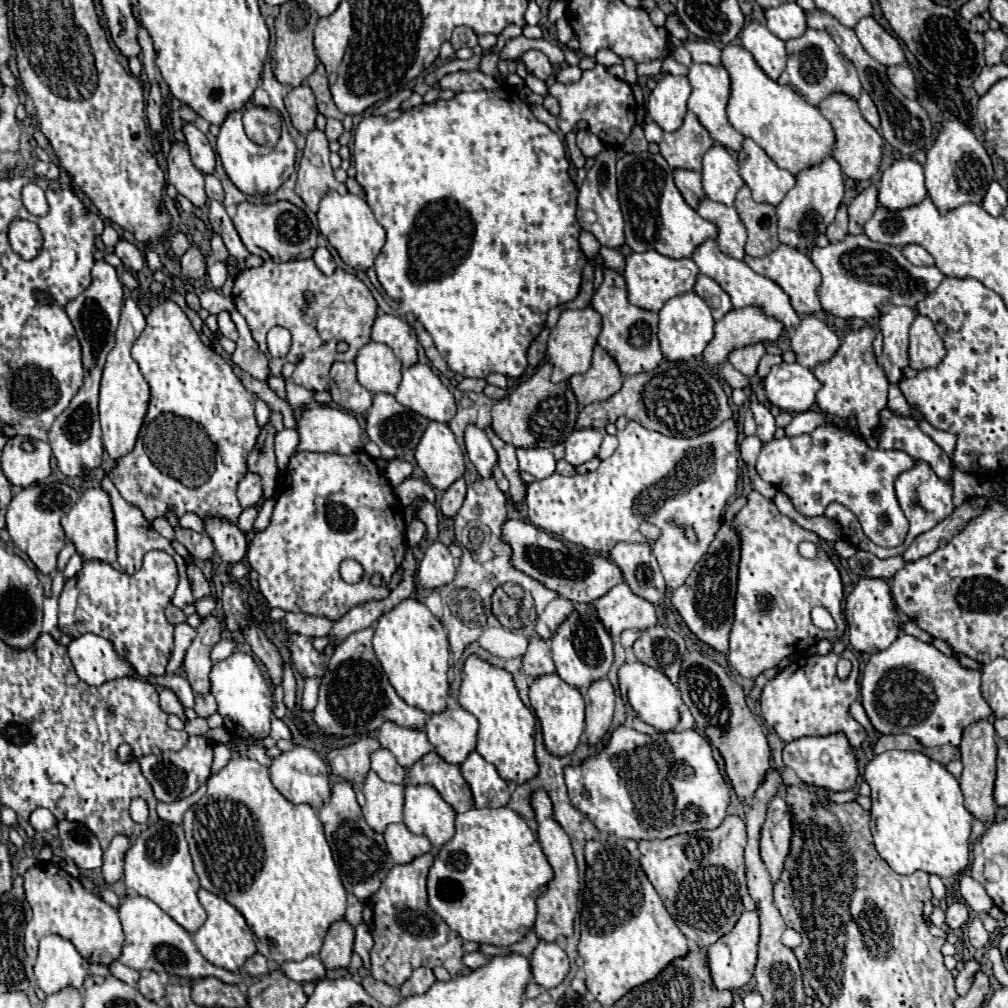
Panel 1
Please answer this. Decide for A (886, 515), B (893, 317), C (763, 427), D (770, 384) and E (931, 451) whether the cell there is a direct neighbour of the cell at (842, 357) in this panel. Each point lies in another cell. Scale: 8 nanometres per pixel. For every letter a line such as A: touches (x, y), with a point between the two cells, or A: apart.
A: touches (860, 434)
B: touches (883, 371)
C: apart
D: touches (819, 382)
E: touches (879, 416)

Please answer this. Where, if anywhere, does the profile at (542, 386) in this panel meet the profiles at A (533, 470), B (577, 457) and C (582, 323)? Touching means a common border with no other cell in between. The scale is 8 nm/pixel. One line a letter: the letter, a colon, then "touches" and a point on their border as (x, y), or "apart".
A: touches (534, 447)
B: touches (569, 435)
C: touches (551, 373)

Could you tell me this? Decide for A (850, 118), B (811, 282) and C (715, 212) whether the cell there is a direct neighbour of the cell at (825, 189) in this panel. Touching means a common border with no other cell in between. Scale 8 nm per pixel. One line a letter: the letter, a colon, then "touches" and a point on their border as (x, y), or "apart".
A: touches (839, 166)
B: touches (791, 247)
C: apart

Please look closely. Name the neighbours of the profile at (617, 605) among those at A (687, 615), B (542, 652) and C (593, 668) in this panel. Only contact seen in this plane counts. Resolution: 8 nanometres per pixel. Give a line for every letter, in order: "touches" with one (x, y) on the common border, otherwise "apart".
A: apart
B: apart
C: touches (601, 622)

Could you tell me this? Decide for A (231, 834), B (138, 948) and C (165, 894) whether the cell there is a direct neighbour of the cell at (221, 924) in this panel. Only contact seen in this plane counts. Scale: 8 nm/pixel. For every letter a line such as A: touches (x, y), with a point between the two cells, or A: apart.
A: touches (237, 910)
B: touches (208, 960)
C: touches (203, 908)

